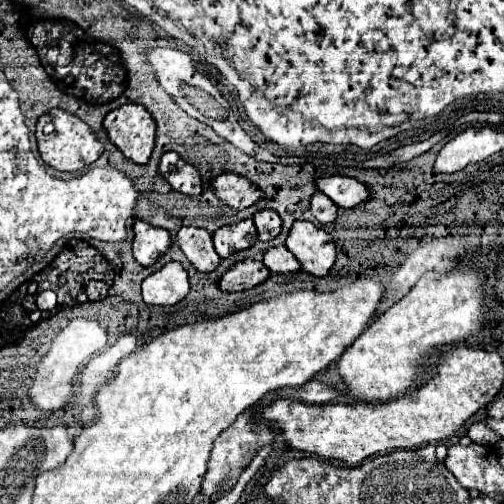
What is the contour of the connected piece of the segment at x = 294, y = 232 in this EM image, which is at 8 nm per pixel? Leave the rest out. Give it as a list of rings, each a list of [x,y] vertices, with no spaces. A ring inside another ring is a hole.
[[[295,221],[285,239],[285,247],[297,257],[301,271],[323,277],[335,263],[335,241],[311,221]]]

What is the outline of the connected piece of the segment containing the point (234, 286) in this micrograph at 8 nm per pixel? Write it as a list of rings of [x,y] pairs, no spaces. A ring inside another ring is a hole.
[[[245,259],[245,261],[233,263],[227,269],[227,273],[219,279],[217,285],[219,285],[221,291],[245,291],[245,289],[259,285],[269,275],[271,275],[269,269],[261,261]]]

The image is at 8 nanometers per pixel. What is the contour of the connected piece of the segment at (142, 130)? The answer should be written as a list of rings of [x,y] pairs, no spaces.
[[[137,103],[113,109],[103,119],[109,141],[133,163],[147,163],[155,145],[155,121],[151,113]]]

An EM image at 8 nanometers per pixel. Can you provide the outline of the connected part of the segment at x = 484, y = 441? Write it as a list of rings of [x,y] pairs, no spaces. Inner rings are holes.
[[[473,423],[467,435],[473,443],[481,443],[481,445],[495,445],[499,441],[499,437],[493,435],[493,431],[485,423]]]

